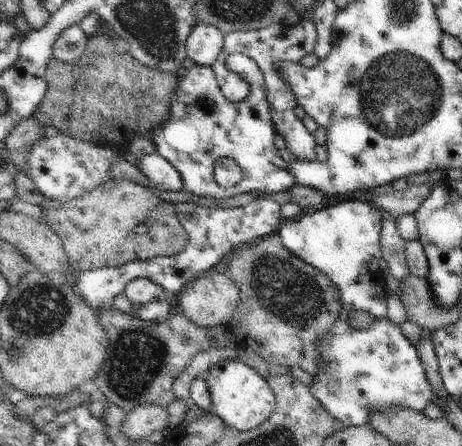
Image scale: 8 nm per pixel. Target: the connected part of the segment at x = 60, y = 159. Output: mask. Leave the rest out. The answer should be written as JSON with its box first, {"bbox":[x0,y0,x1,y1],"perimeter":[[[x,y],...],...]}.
{"bbox":[28,132,116,201],"perimeter":[[[59,132],[56,137],[44,137],[36,145],[32,145],[28,153],[28,175],[36,189],[49,201],[70,201],[110,180],[108,169],[112,167],[116,157],[112,147],[91,144]]]}

